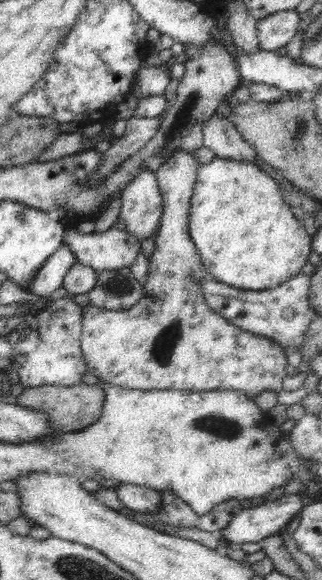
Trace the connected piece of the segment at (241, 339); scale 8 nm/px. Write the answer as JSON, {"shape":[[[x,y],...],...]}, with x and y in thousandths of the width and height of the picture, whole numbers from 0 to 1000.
{"shape":[[[547,260],[481,300],[506,343],[503,374],[478,410],[478,433],[463,447],[460,479],[441,512],[404,533],[342,536],[273,524],[258,529],[252,600],[273,631],[270,641],[317,659],[385,671],[537,671],[581,676],[727,672],[786,686],[814,674],[876,674],[876,653],[891,648],[894,617],[882,600],[835,581],[804,579],[677,545],[627,510],[627,481],[646,479],[621,448],[615,428],[587,400],[587,369],[599,322],[624,281],[599,264]]]}

